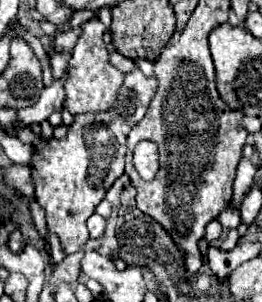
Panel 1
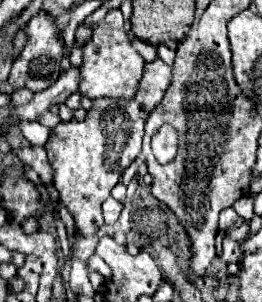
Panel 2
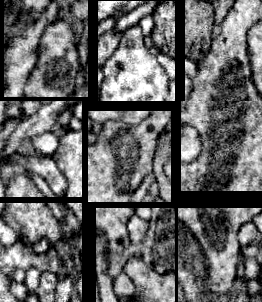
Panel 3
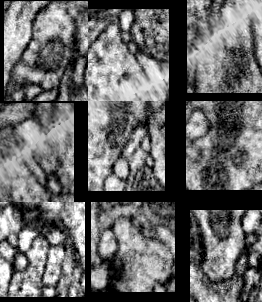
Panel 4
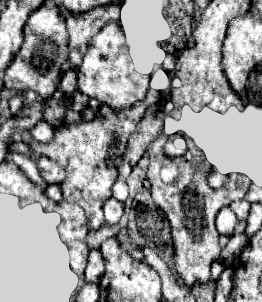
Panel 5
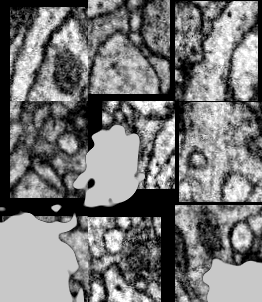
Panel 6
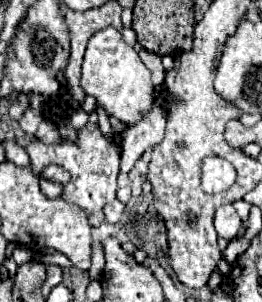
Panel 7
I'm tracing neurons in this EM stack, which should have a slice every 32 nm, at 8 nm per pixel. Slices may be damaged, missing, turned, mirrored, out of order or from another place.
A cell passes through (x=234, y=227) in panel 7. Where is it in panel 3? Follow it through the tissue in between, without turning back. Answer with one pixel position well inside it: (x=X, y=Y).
(x=247, y=233)

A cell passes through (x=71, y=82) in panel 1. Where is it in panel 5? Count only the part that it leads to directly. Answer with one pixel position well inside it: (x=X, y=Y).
(x=114, y=73)

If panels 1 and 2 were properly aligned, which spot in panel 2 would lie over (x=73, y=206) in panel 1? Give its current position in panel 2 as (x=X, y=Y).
(x=88, y=190)

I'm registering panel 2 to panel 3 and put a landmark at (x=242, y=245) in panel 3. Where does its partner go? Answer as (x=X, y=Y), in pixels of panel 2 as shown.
(x=221, y=230)

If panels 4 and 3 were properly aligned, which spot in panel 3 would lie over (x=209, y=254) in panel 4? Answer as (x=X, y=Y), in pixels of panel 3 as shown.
(x=207, y=270)

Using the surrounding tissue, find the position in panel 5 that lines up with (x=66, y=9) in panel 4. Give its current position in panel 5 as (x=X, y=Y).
(x=57, y=13)

